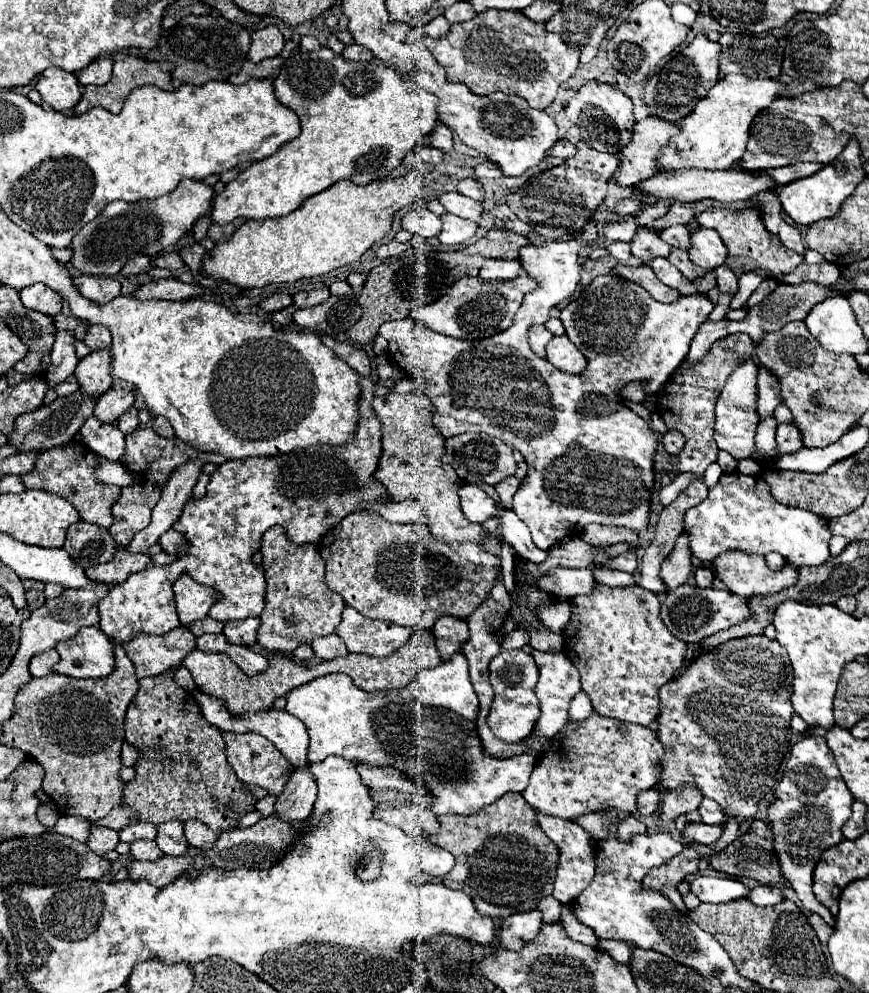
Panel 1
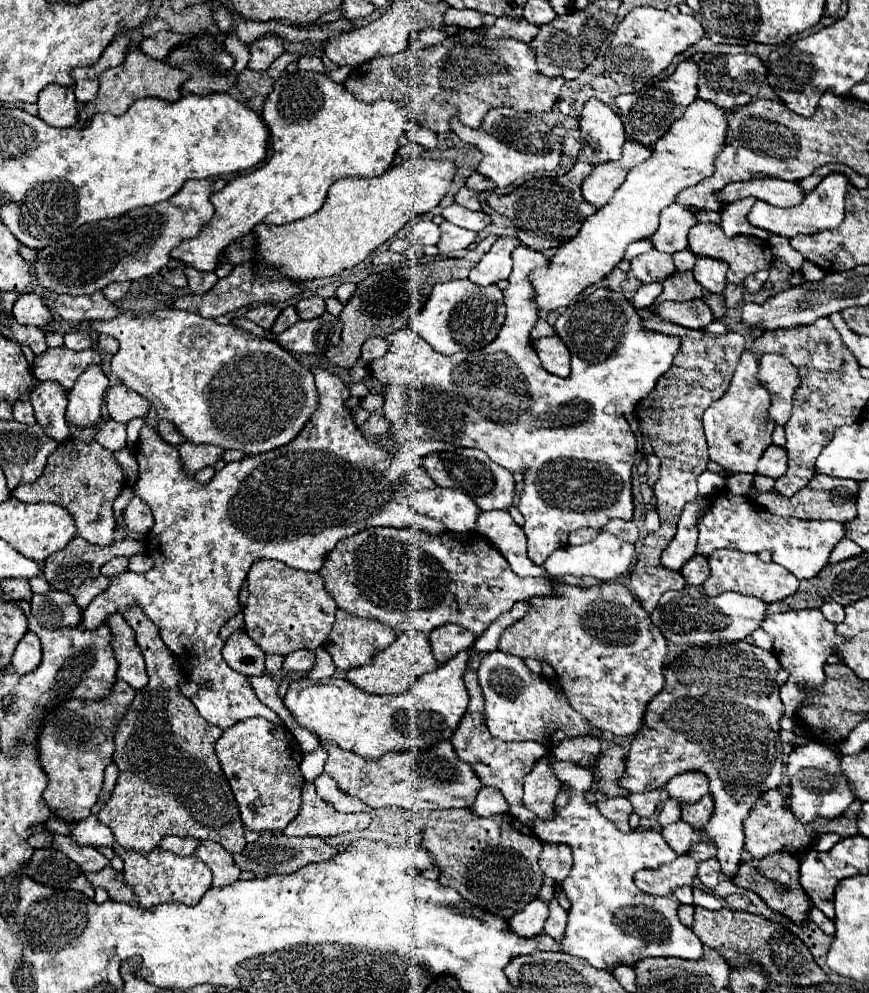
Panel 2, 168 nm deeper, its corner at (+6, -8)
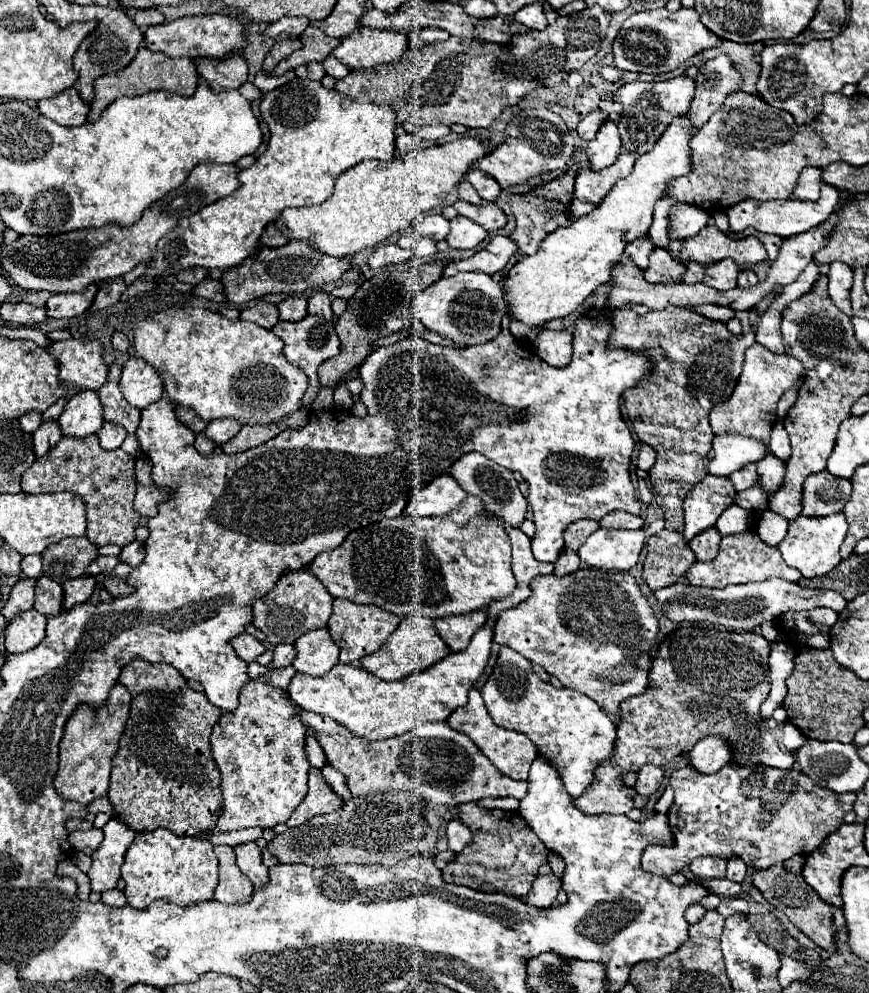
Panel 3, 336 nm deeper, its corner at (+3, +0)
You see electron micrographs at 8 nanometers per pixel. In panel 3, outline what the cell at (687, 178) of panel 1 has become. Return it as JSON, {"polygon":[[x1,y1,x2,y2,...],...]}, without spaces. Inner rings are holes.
{"polygon":[[804,168,796,186,794,186,792,198,796,198,796,200,816,200,820,196,820,182,822,182,820,174,822,174,820,168]]}

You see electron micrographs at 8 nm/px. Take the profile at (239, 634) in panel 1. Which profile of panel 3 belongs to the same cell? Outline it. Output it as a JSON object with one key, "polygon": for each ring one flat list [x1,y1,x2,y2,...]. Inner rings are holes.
{"polygon":[[246,632,232,638,230,644,232,644,234,652,238,654,238,658,242,658,244,662,254,662,266,650,266,646,260,640,256,640,254,636,250,636]]}

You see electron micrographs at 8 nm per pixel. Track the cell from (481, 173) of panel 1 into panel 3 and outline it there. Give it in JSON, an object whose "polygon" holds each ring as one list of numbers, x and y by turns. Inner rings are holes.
{"polygon":[[478,168,470,170,468,176,466,176,466,180,476,188,476,192,478,192,478,194,482,196,482,200,486,200,486,202,496,200,498,194,500,194,500,184,498,184,490,174,484,174,484,172,478,170]]}

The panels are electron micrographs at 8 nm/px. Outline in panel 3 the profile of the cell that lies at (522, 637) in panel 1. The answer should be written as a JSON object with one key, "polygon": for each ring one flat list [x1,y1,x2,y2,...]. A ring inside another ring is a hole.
{"polygon":[[580,568,578,572,572,572,568,576,556,576,556,574,548,574,548,576,540,576,540,578,534,578,530,582,530,590,532,594,520,602,516,608,510,608,506,612,502,612,496,620,496,626,494,626,494,642,500,644,500,646,510,646,512,650,520,652,524,658,528,658,530,662,534,664,540,664,546,672,554,674,564,688,572,688,572,690,578,690,582,694,586,694,588,698,592,698,602,710,614,714,614,716,620,716,620,704,626,700,626,698,632,698,632,696,638,696,638,694,644,694,650,686,650,668,652,668,652,648,654,648,654,642,656,642,656,636,658,636,658,620,654,616,654,610,650,608,648,600,644,598,644,594,640,592,636,580,632,574,628,572,604,572,604,570,596,570,596,568]]}

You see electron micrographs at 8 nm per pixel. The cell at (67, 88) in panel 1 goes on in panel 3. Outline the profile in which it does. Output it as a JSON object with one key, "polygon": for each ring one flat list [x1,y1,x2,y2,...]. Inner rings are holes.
{"polygon":[[68,88,64,92,58,92,52,98,40,100,38,110,46,118,50,118,62,126,80,126,86,122,88,104,80,98,76,88]]}

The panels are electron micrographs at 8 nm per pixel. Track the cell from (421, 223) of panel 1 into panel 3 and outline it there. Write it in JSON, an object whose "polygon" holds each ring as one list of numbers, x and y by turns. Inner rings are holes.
{"polygon":[[430,214,430,216,424,216,418,224,418,230,422,236,428,236,432,240,444,240,448,236,448,220,442,216,442,214]]}

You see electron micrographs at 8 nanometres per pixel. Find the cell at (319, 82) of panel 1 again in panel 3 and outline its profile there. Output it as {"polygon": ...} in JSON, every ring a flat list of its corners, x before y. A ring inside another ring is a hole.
{"polygon":[[294,78,294,80,290,80,288,84,284,84,284,86,276,88,276,90,272,90,272,92,264,94,262,104,260,104,260,114,262,114,262,118,266,120,266,124,268,124,268,128,270,128,270,134,272,134,266,152,264,152,262,156,258,156,256,162,254,162,250,168,238,172,238,180,240,180,242,184,240,184,240,188,236,188,230,196,216,200,214,204,202,208,198,214,192,214,192,216,180,218,178,226,158,242,156,258,152,258,152,262,150,262,152,268,148,270,148,274,146,274,144,278,158,278,158,276,162,276,162,274,178,274,180,270,190,268,190,266,222,268,222,270,232,268,232,266,238,266,244,258,252,256,252,254,258,250,258,248,256,248,256,242,258,242,258,238,260,238,264,226,270,224,270,222,274,222,274,220,282,214,284,208,302,208,302,206,316,206,316,204,322,204,322,202,326,202,326,200,330,198,336,178,338,178,342,172,346,172,348,168,352,168,352,166,356,166,356,164,360,164,360,162,364,162,364,160,392,160,392,158,394,158,394,148,396,148,396,146,394,146,394,138,396,138,396,136,394,136,394,130,396,130,396,110,394,110,392,106,358,104,358,102,354,102,354,100,352,100,350,96,346,96,346,94,338,94,336,90,326,90,318,80,310,80,310,78]]}

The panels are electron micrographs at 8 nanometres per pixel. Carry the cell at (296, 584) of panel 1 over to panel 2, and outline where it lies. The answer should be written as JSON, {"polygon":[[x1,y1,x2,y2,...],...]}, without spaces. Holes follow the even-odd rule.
{"polygon":[[259,560,247,576,249,598,245,604,247,636,265,654,289,654,299,648,315,650,327,640,335,622,337,604,323,586,319,572,305,572,277,560]]}

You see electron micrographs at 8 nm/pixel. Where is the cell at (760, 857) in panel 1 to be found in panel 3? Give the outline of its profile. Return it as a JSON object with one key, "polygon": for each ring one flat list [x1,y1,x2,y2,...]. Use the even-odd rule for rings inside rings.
{"polygon":[[792,856,790,860,782,864,774,864,766,870,754,870,752,884,762,892,762,896,780,912,784,912,790,922,804,932,808,938,812,938,818,946,824,950,834,950,834,926,832,926,832,906,820,900,820,896,804,882,802,878,802,866,804,856]]}

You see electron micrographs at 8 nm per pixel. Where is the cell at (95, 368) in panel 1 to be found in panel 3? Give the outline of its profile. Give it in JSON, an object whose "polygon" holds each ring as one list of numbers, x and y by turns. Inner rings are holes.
{"polygon":[[82,390,74,394,64,412,58,418,60,428,66,436,90,436,98,434,98,430,104,424,104,414,102,414,102,404,100,396,96,390]]}

